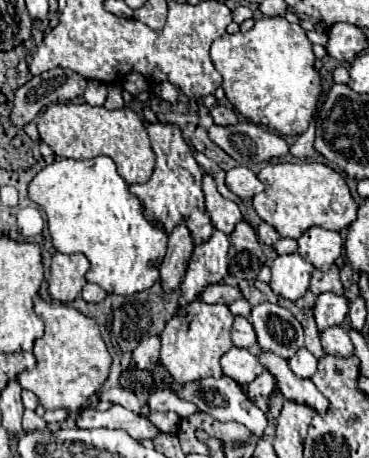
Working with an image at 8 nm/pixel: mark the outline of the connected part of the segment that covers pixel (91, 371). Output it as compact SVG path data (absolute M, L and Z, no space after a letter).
M36 297L34 311L44 321L46 329L44 335L34 343L36 367L32 371L20 373L18 381L24 389L30 389L38 395L40 405L46 411L66 409L74 413L84 407L88 397L92 397L104 385L110 373L112 357L94 319L82 315L74 307L62 303L46 303Z

